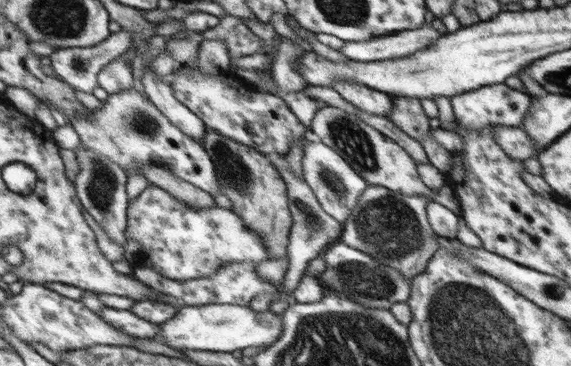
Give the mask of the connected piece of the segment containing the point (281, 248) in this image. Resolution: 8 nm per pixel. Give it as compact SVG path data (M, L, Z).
M208 128L204 148L216 164L217 179L221 183L221 192L232 202L232 211L239 214L246 225L264 239L269 259L290 259L288 245L294 219L292 216L291 205L289 203L288 186L280 170L273 165L273 162L266 154L248 145L243 145L230 137L221 135L218 131Z

